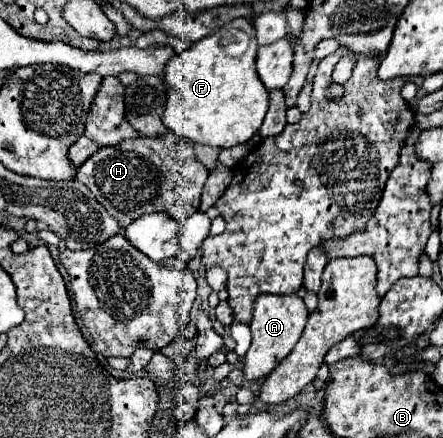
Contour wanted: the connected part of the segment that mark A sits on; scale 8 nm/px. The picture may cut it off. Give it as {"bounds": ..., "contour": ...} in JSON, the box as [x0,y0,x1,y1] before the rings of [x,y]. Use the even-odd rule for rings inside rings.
{"bounds":[245,295,307,379],"contour":[[[259,295],[253,303],[253,319],[251,319],[251,333],[253,341],[245,355],[245,377],[247,379],[261,379],[267,377],[281,359],[289,355],[289,351],[299,341],[303,327],[307,323],[307,307],[299,295]]]}

